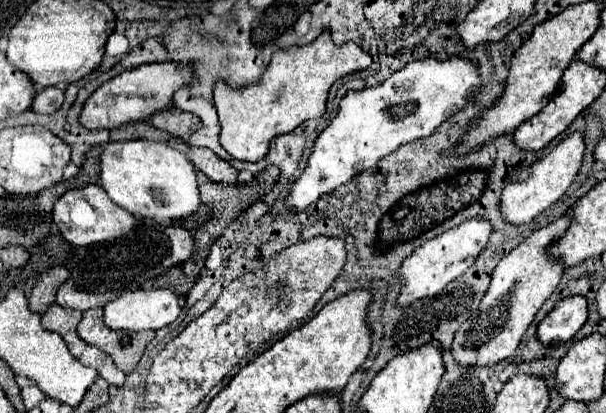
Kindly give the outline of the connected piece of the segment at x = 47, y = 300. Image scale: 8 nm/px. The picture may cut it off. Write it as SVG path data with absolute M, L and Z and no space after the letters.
M57 265L51 267L49 271L45 271L39 281L35 283L31 297L29 297L29 309L35 313L45 313L49 309L49 305L55 303L55 293L59 289L59 285L69 277L69 269L65 265Z

